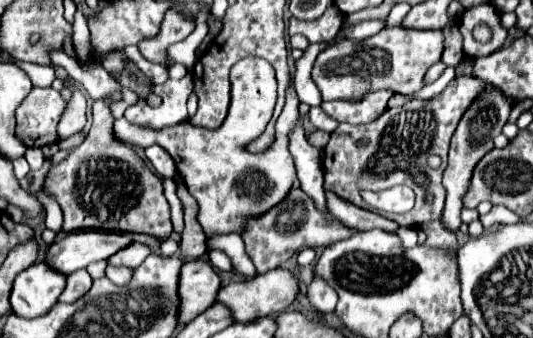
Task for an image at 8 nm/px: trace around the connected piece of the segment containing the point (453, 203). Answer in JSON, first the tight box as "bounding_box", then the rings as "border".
{"bounding_box":[442,86,510,234],"border":[[[488,86],[488,90],[482,94],[482,98],[478,98],[462,116],[452,142],[450,142],[450,154],[448,154],[448,166],[444,170],[444,188],[446,188],[446,206],[442,212],[442,224],[448,232],[456,234],[462,220],[460,220],[460,210],[462,210],[462,198],[466,196],[466,190],[470,186],[470,178],[474,172],[474,166],[480,162],[480,158],[484,154],[490,152],[490,148],[494,148],[494,138],[498,134],[502,134],[504,124],[508,122],[510,116],[510,102],[508,98],[494,86]]]}

